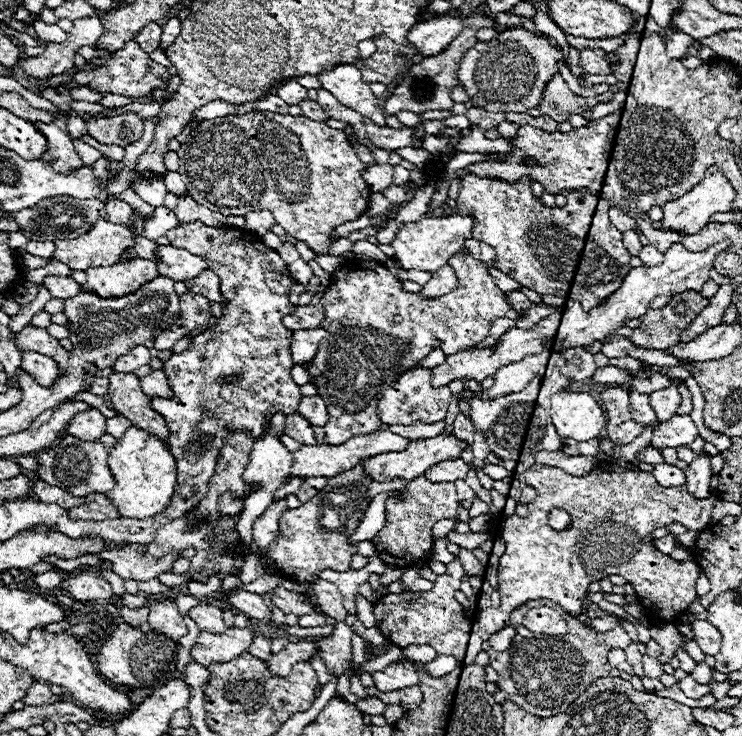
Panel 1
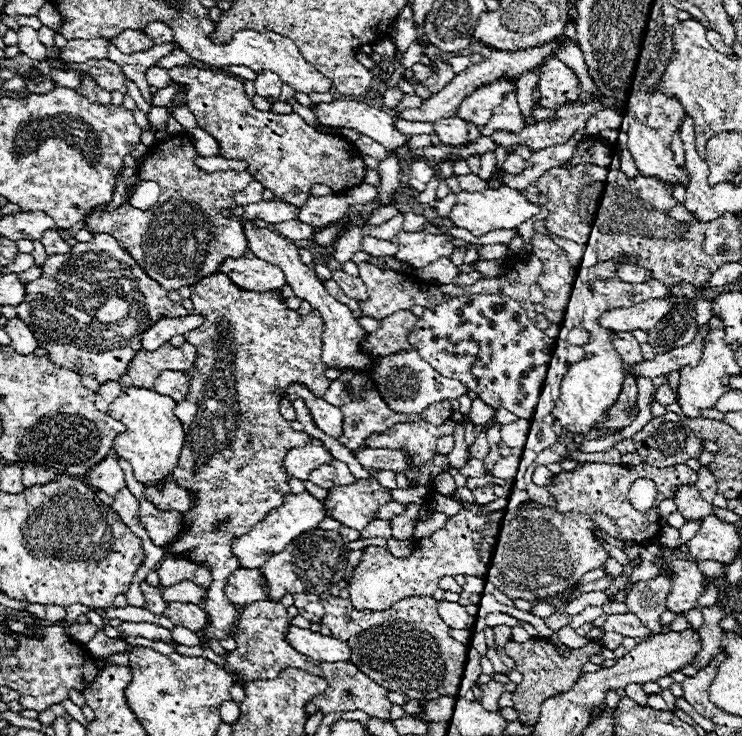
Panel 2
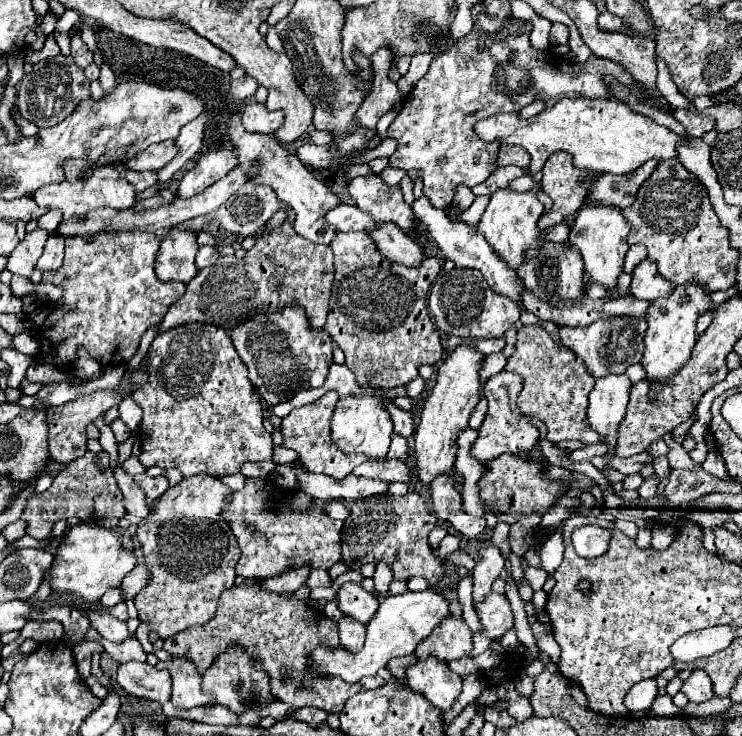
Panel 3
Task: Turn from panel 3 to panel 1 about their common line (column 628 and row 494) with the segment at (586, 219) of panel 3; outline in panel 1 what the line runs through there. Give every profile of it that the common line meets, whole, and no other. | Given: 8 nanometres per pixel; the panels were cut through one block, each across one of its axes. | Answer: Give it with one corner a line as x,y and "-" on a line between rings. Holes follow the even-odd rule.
232,494
220,498
220,514
240,514
244,510
244,500
234,500

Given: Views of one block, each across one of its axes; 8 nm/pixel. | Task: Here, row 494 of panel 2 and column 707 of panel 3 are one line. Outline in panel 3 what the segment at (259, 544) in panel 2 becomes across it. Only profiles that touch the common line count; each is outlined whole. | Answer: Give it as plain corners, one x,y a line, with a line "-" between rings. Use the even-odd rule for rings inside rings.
688,280
688,284
676,286
670,296
664,296
664,300
654,300
650,302
650,308
646,312
648,320
648,332
644,338
646,352
642,358
642,366
646,370
646,378
650,380
652,388
660,390
662,382
674,376
688,360
692,354
692,348
696,344
696,320
700,314
714,310
712,300
708,300
708,288
702,284
696,284
694,280

